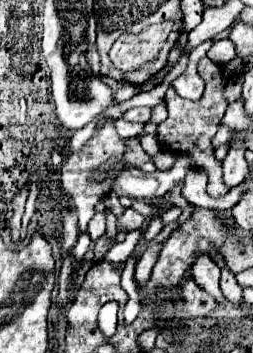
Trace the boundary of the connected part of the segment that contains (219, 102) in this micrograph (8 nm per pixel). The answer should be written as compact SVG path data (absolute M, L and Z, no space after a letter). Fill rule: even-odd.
M202 58L198 62L198 74L204 78L206 82L206 90L204 90L204 96L196 102L192 100L184 100L176 94L174 88L168 88L166 92L166 108L168 108L168 118L158 124L158 134L156 134L156 140L162 148L168 148L172 150L174 154L184 154L190 158L190 166L192 168L200 168L208 174L208 184L206 184L206 192L212 196L212 198L218 198L218 196L224 196L230 188L222 182L222 164L216 160L214 156L214 148L212 148L212 138L220 126L220 120L226 112L226 98L224 98L224 90L226 90L226 84L230 82L230 78L234 76L226 66L220 66L218 62L212 62L210 58ZM166 138L178 138L174 142L166 140Z

